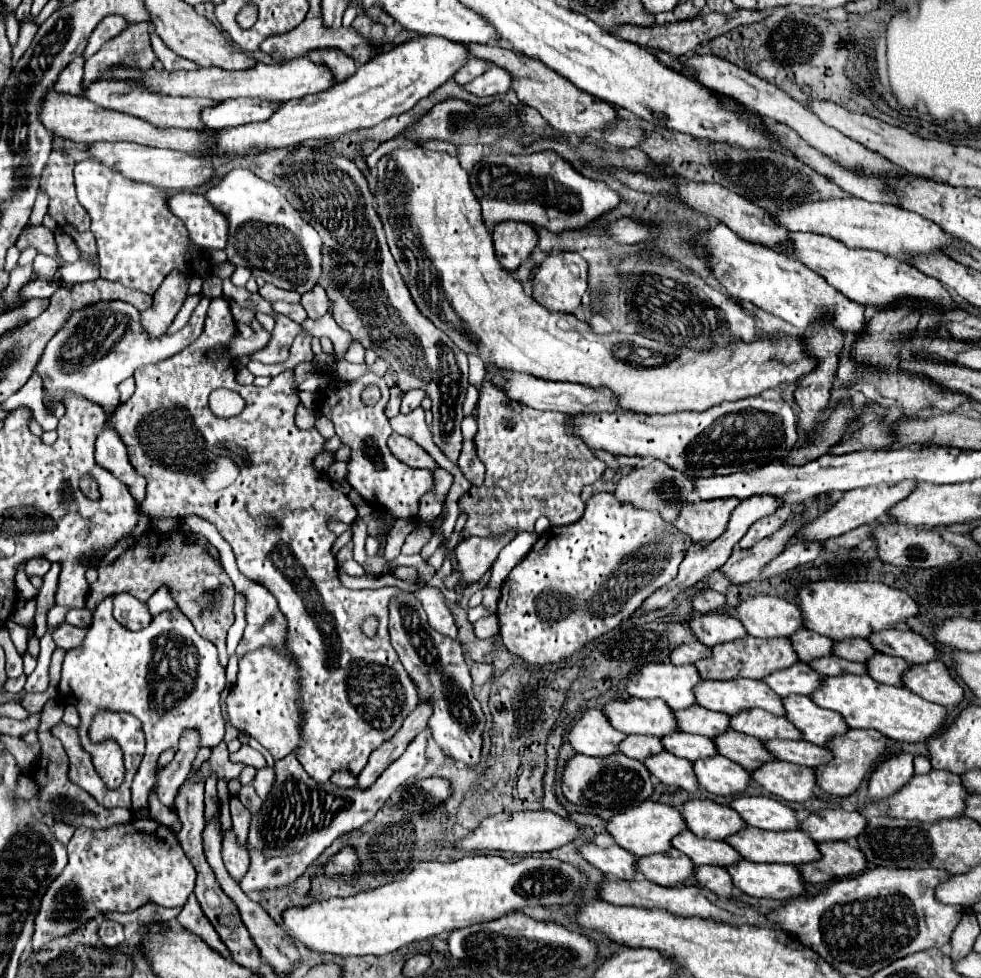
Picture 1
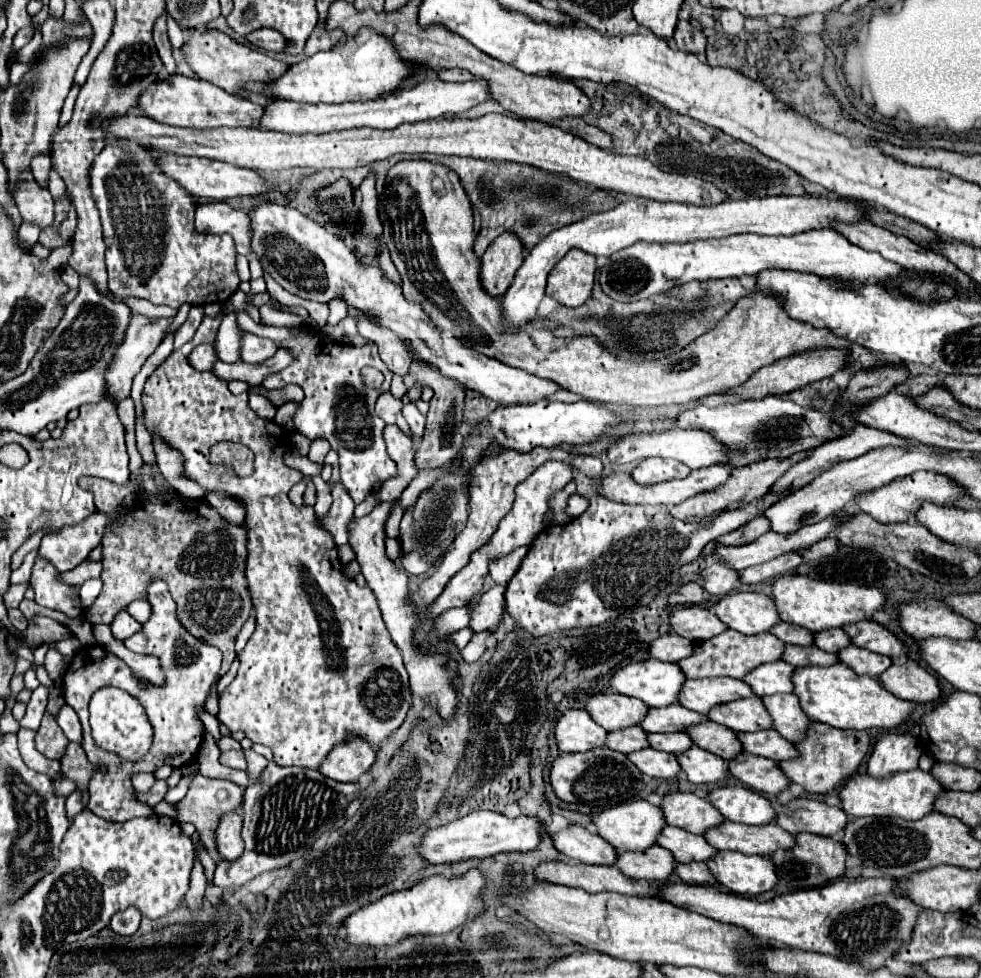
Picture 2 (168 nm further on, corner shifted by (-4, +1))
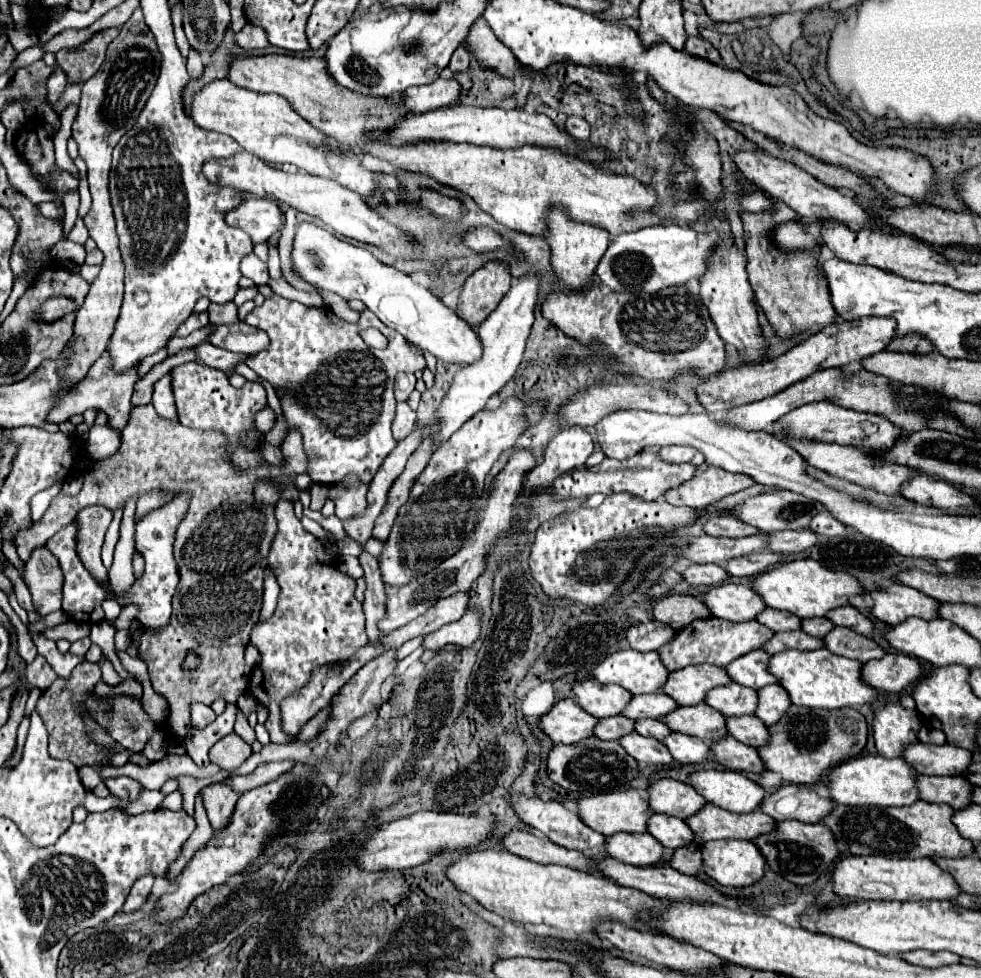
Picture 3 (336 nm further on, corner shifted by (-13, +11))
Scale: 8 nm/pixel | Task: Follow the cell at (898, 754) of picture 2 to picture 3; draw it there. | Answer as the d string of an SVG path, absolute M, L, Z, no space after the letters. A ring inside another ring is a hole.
M886 704L874 716L876 750L882 756L902 756L910 744L918 742L920 716L916 710L906 710L900 704Z

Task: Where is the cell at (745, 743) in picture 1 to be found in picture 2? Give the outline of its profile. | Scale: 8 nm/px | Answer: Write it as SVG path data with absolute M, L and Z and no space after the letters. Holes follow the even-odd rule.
M703 720L703 724L693 724L691 728L685 728L683 732L687 732L691 736L691 740L695 740L695 746L699 746L723 760L731 760L739 752L743 752L735 732L729 730L727 726L715 724L711 720Z

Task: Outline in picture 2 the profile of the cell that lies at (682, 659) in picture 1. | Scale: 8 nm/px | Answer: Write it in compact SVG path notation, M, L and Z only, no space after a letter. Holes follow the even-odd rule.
M675 634L659 636L649 646L649 656L661 662L679 662L681 658L691 656L691 652L693 652L691 640L675 636Z

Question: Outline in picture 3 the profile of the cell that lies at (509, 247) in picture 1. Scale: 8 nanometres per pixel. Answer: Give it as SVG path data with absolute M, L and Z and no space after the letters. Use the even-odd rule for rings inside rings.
M492 260L478 268L464 284L460 292L458 316L470 322L470 326L480 324L498 306L504 294L510 290L512 274L504 260Z

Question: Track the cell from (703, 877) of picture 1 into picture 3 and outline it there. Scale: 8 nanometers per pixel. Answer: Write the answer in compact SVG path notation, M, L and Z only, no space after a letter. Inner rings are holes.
M684 846L674 850L674 858L670 860L670 866L676 868L682 874L698 874L702 870L702 852L698 846Z

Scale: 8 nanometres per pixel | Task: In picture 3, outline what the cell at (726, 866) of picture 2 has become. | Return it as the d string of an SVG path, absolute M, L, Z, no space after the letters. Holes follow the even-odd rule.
M708 840L700 846L704 872L722 886L752 886L766 872L766 858L748 840Z

